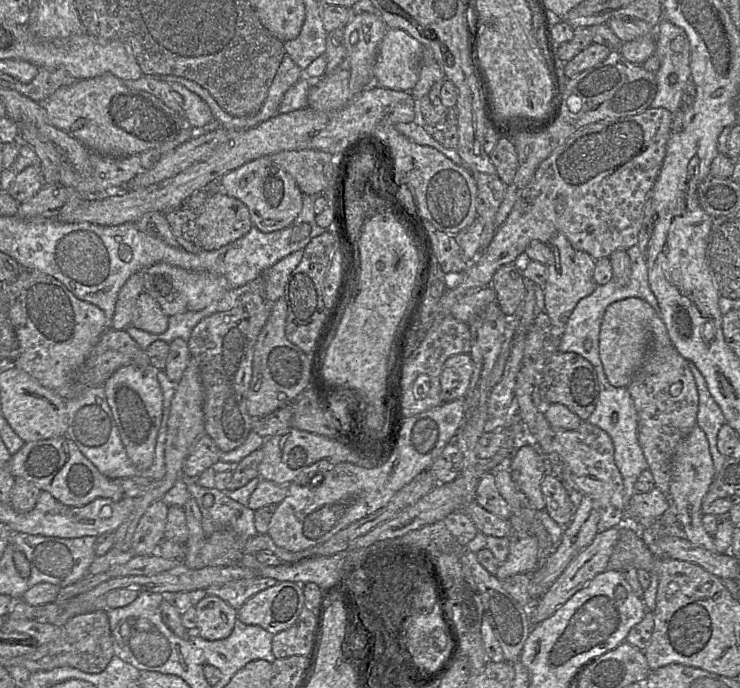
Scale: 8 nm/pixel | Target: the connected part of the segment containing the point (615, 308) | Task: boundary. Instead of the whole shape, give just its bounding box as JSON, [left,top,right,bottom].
[599,297,674,387]

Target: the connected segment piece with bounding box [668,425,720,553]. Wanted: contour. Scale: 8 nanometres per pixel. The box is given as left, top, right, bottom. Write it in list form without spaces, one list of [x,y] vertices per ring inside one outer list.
[[[696,425],[678,444],[671,463],[668,497],[673,504],[681,534],[691,543],[708,551],[720,553],[714,536],[706,532],[703,523],[702,502],[716,478],[716,471],[705,432]]]

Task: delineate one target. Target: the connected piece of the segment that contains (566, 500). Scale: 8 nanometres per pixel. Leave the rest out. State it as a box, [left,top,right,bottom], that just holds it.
[541,473,575,526]

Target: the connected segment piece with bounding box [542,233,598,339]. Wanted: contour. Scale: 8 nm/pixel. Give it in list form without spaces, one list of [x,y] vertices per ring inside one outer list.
[[[561,233],[556,234],[547,244],[553,251],[553,261],[551,264],[546,265],[548,277],[542,287],[545,300],[544,310],[552,325],[551,336],[553,336],[553,339],[559,339],[564,333],[577,303],[582,298],[590,295],[598,285],[594,280],[596,260],[588,253],[574,249]]]

